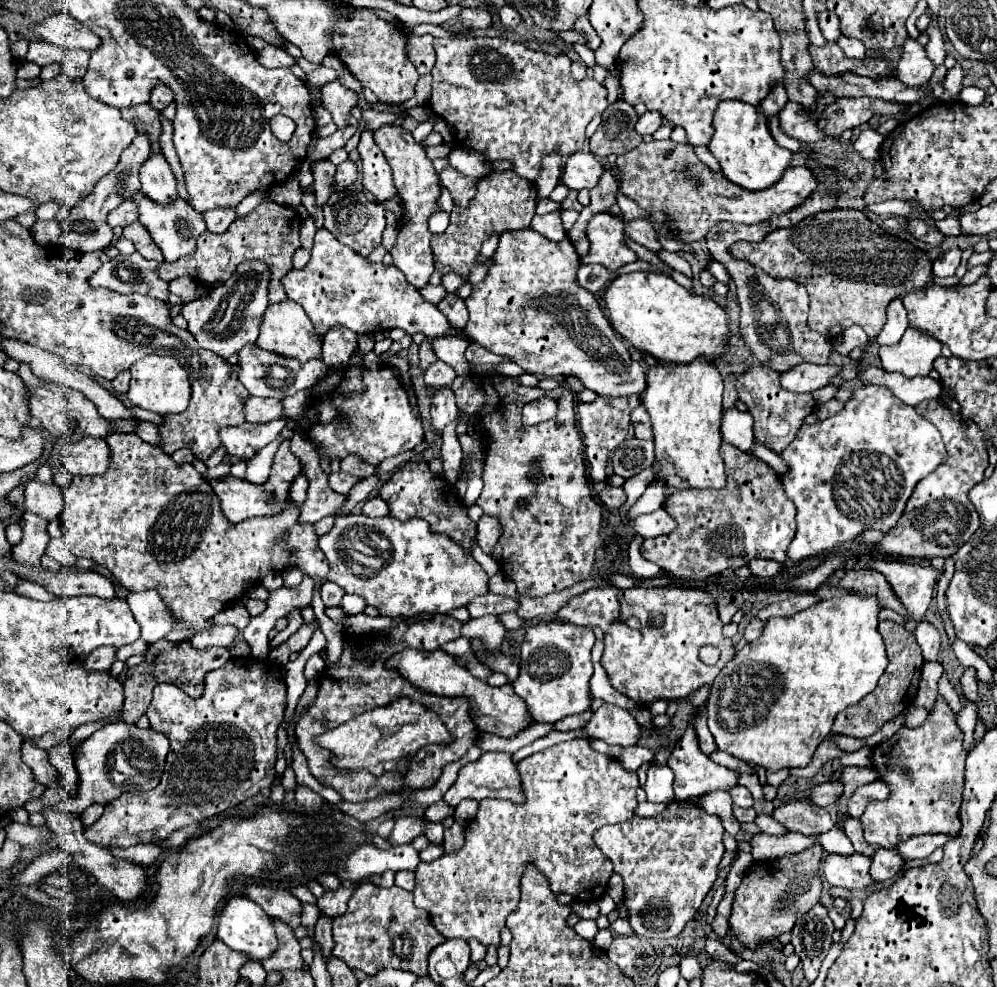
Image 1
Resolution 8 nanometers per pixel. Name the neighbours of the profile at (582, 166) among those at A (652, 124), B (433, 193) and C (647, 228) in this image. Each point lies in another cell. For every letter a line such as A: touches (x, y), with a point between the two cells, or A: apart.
A: apart
B: apart
C: apart

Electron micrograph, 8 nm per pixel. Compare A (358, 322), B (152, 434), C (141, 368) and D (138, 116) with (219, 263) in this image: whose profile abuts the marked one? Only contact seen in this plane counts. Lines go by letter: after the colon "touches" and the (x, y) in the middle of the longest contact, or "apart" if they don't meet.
A: touches (283, 285)
B: apart
C: apart
D: apart

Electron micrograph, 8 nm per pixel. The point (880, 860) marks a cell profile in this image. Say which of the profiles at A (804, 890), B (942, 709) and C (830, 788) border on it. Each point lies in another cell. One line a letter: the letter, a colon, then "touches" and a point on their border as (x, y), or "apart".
A: apart
B: touches (888, 850)
C: apart

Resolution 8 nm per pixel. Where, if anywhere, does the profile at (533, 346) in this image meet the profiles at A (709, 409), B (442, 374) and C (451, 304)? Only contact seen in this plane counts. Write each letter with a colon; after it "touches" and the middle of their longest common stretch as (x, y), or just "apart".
A: touches (646, 383)
B: apart
C: touches (468, 313)

